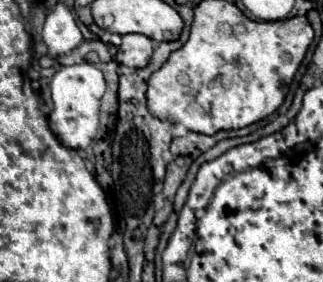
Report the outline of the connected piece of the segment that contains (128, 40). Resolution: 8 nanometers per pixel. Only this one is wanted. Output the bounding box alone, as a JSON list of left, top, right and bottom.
[116,35,152,67]

